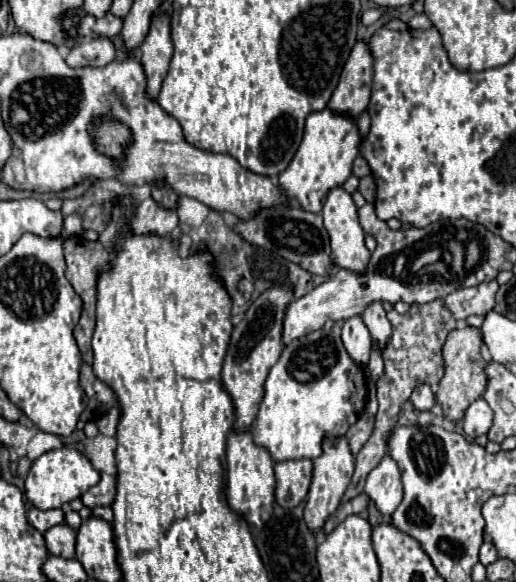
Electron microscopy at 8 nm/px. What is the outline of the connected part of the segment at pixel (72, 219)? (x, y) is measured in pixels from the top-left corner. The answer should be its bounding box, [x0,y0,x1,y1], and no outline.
[62,214,82,238]

